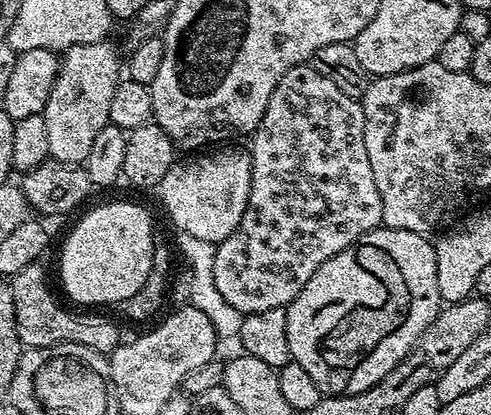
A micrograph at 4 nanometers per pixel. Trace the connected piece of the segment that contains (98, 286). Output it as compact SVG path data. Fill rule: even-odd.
M112 201L109 205L100 205L92 209L72 229L72 234L64 241L64 250L60 253L60 281L64 289L77 301L77 306L112 305L130 299L152 270L152 253L156 250L152 217L140 205L132 201Z

